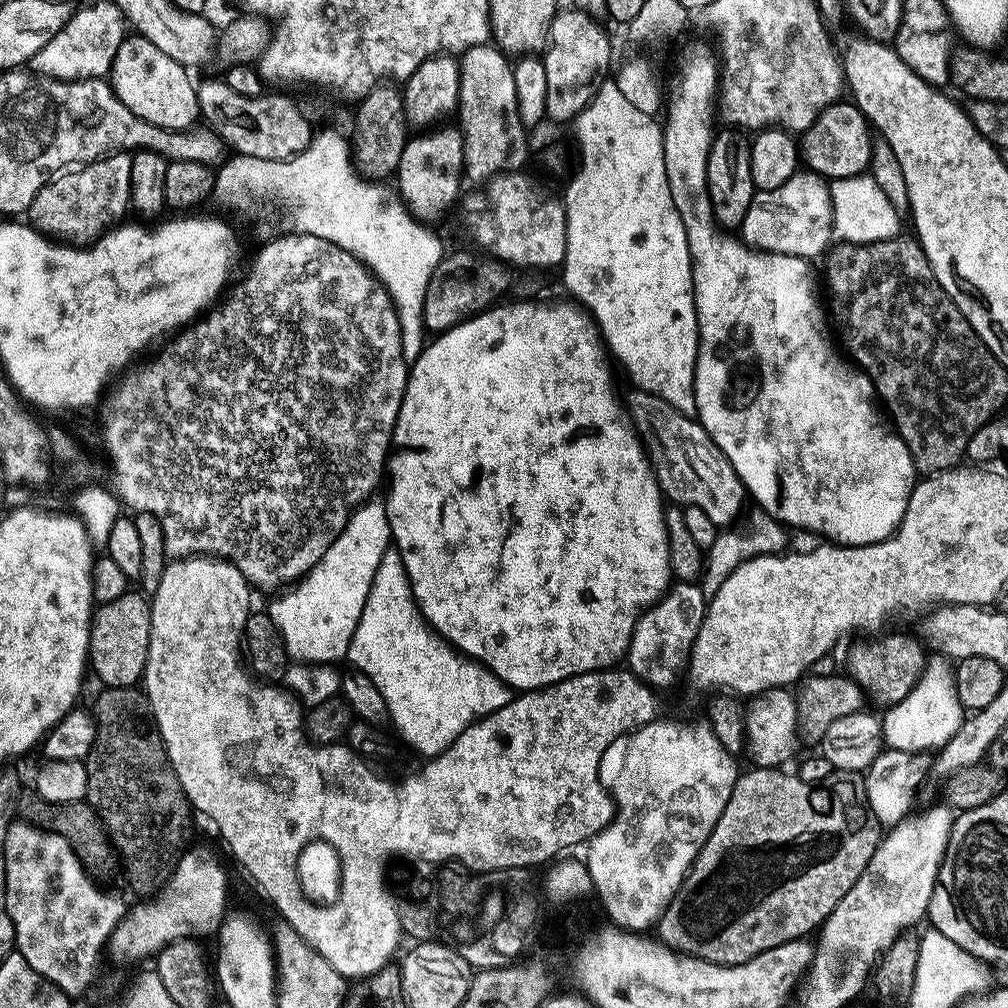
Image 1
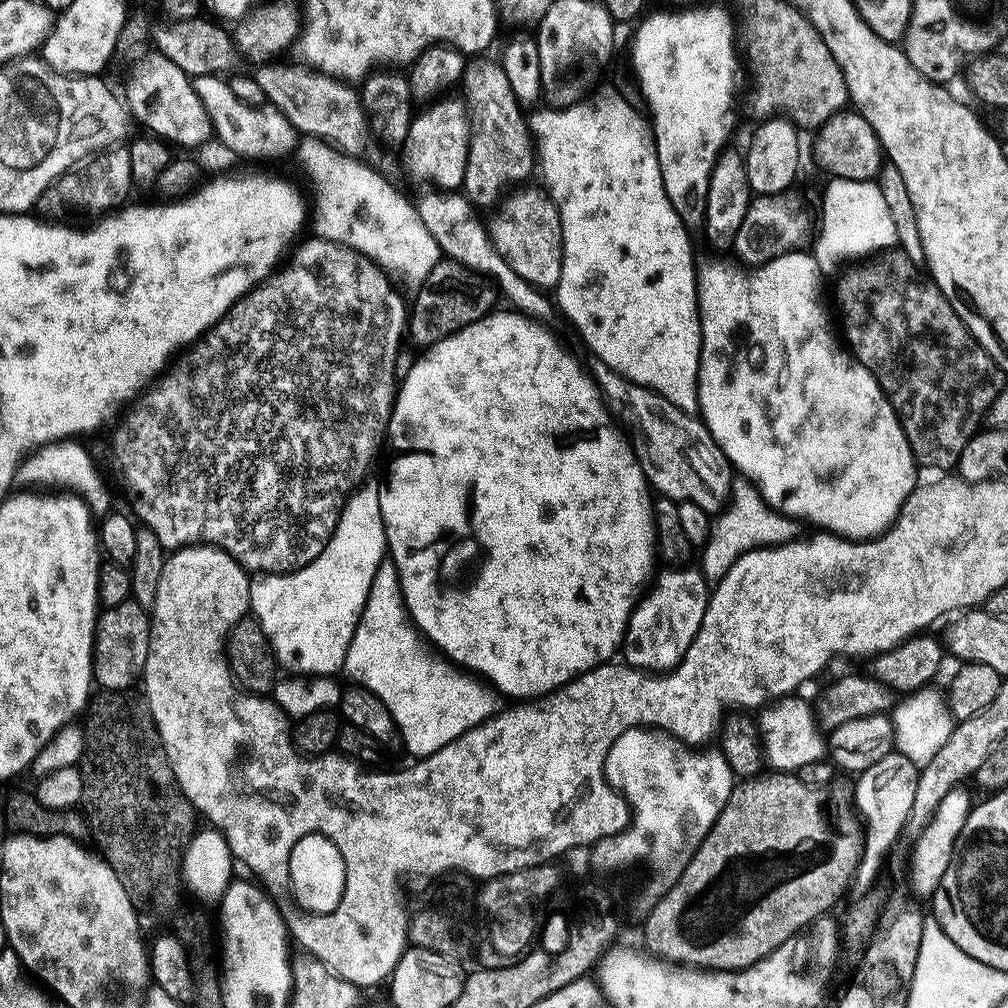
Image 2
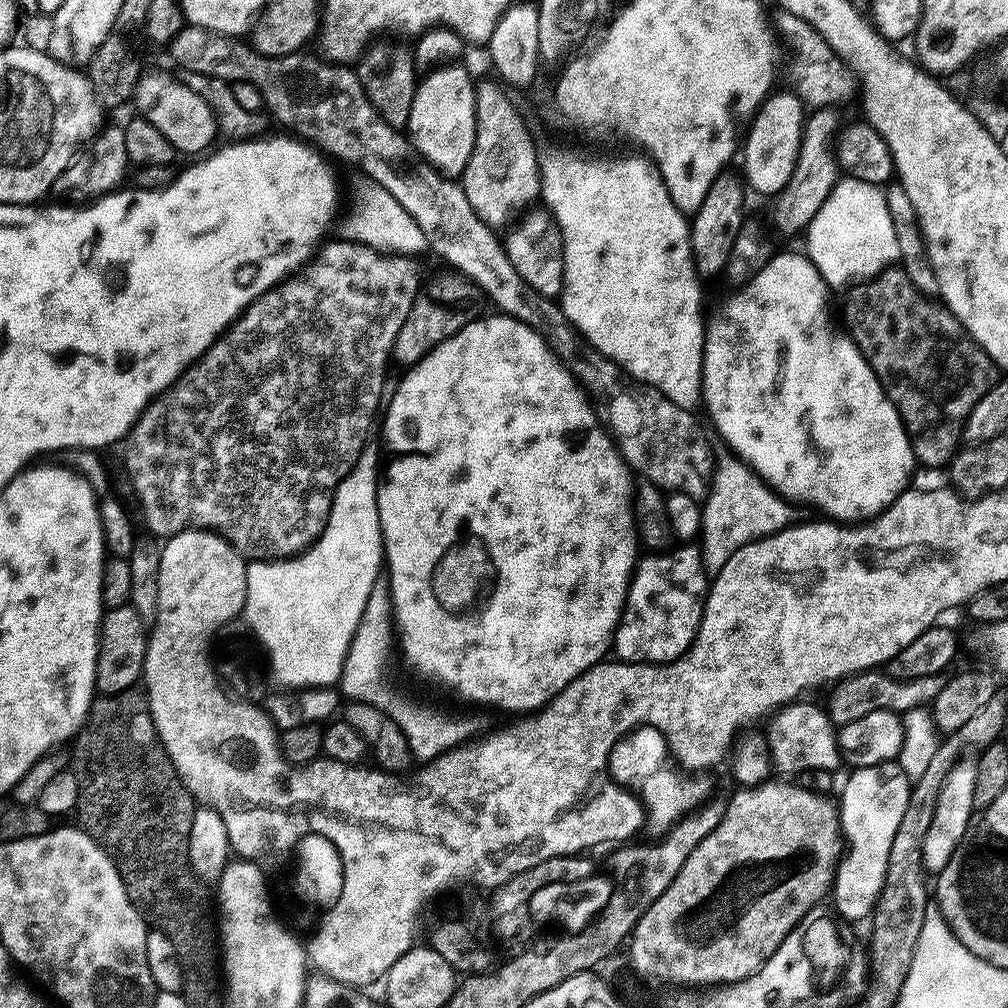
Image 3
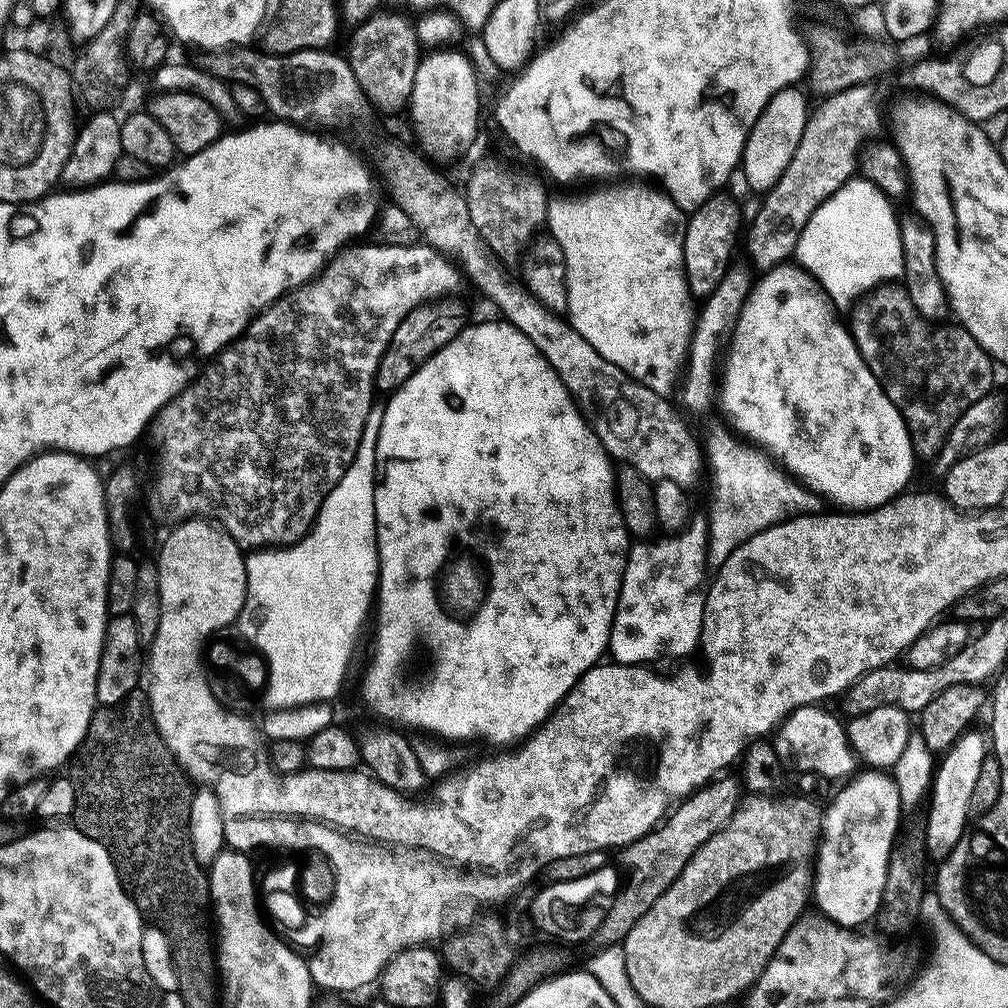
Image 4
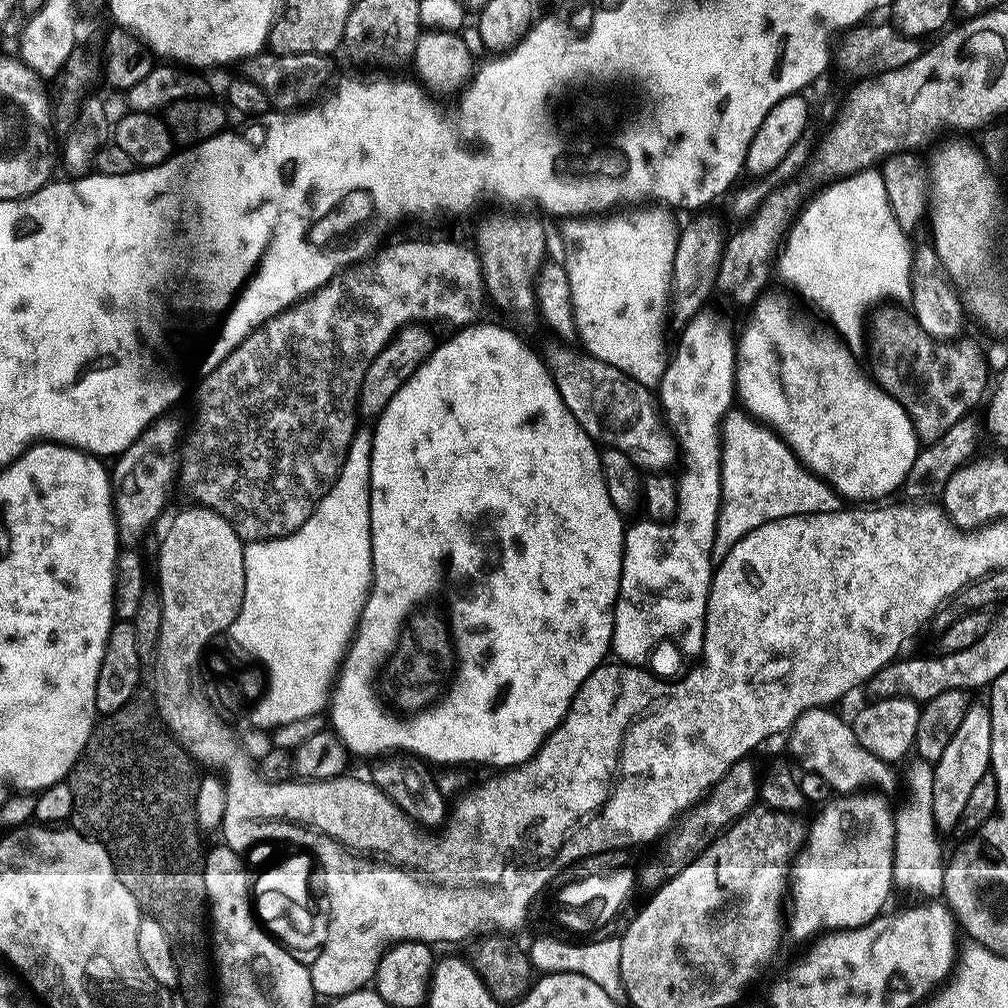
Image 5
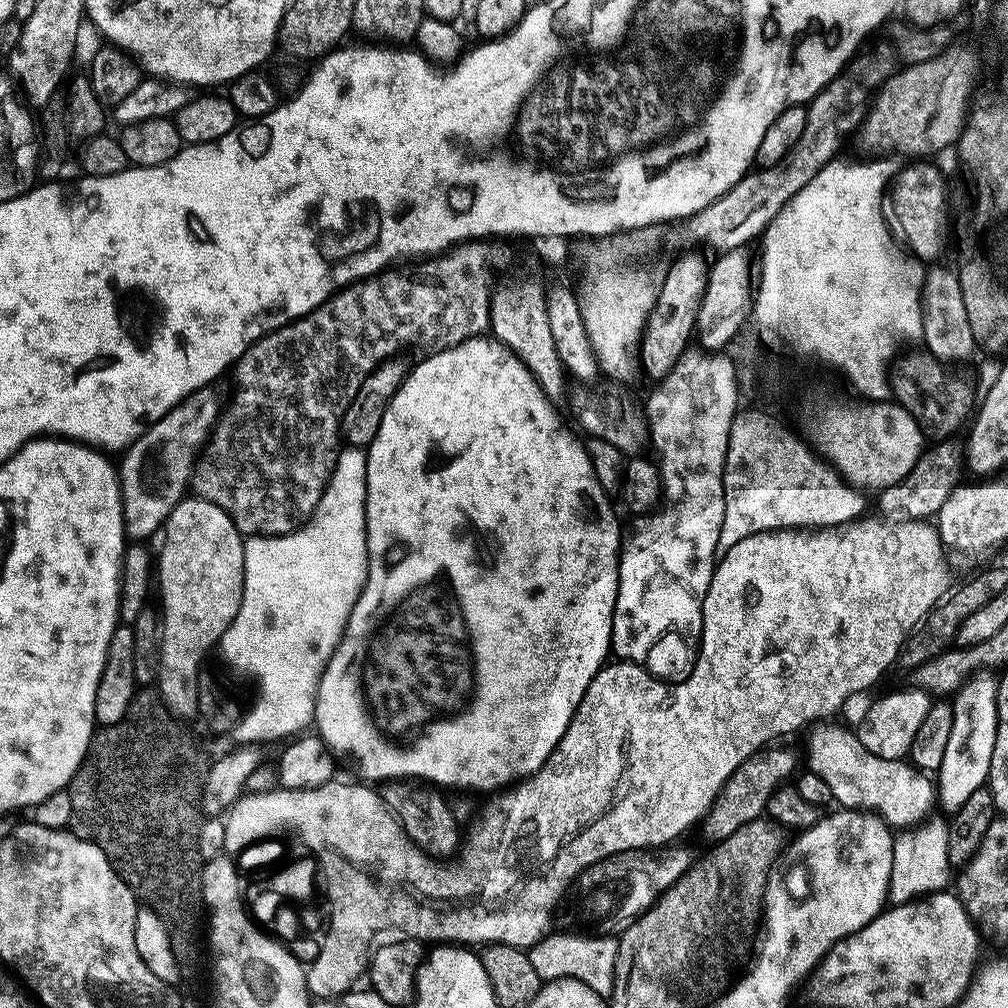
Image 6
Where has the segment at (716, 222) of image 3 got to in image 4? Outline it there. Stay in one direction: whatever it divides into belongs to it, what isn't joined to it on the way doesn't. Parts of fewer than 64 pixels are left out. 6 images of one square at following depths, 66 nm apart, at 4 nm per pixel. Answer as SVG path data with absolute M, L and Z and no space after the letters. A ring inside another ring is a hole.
M721 190L718 192L711 193L708 201L706 201L701 208L696 209L695 212L691 213L687 217L686 227L684 230L684 270L688 273L688 289L692 293L693 297L696 298L707 298L708 295L718 286L718 282L724 277L724 272L727 270L728 265L733 263L734 256L732 251L736 248L736 235L740 232L740 204L732 196L727 196L727 191Z

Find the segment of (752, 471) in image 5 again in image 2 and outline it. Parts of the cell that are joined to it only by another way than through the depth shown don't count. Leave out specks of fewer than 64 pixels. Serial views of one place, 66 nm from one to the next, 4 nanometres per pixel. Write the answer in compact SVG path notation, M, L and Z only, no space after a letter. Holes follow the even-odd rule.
M748 480L735 481L731 489L730 501L726 509L719 513L713 523L710 538L703 545L700 572L705 583L715 586L729 572L730 566L746 552L759 547L775 547L791 541L789 517L773 511L760 496L754 484Z

